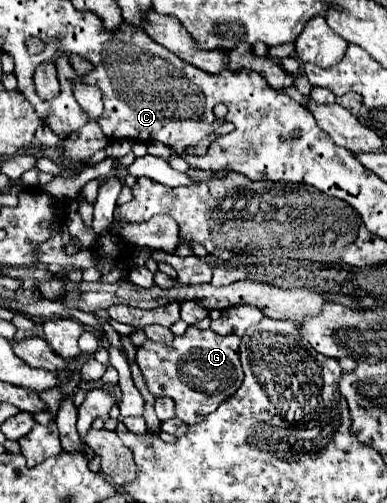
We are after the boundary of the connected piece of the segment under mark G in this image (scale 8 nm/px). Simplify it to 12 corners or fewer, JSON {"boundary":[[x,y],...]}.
{"boundary":[[188,326],[136,364],[184,424],[242,384],[238,336]]}

